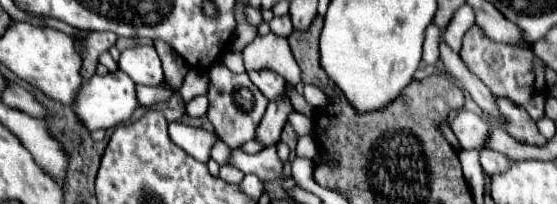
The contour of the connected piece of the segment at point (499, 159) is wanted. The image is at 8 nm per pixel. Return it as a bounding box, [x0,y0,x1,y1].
[479,149,513,175]

